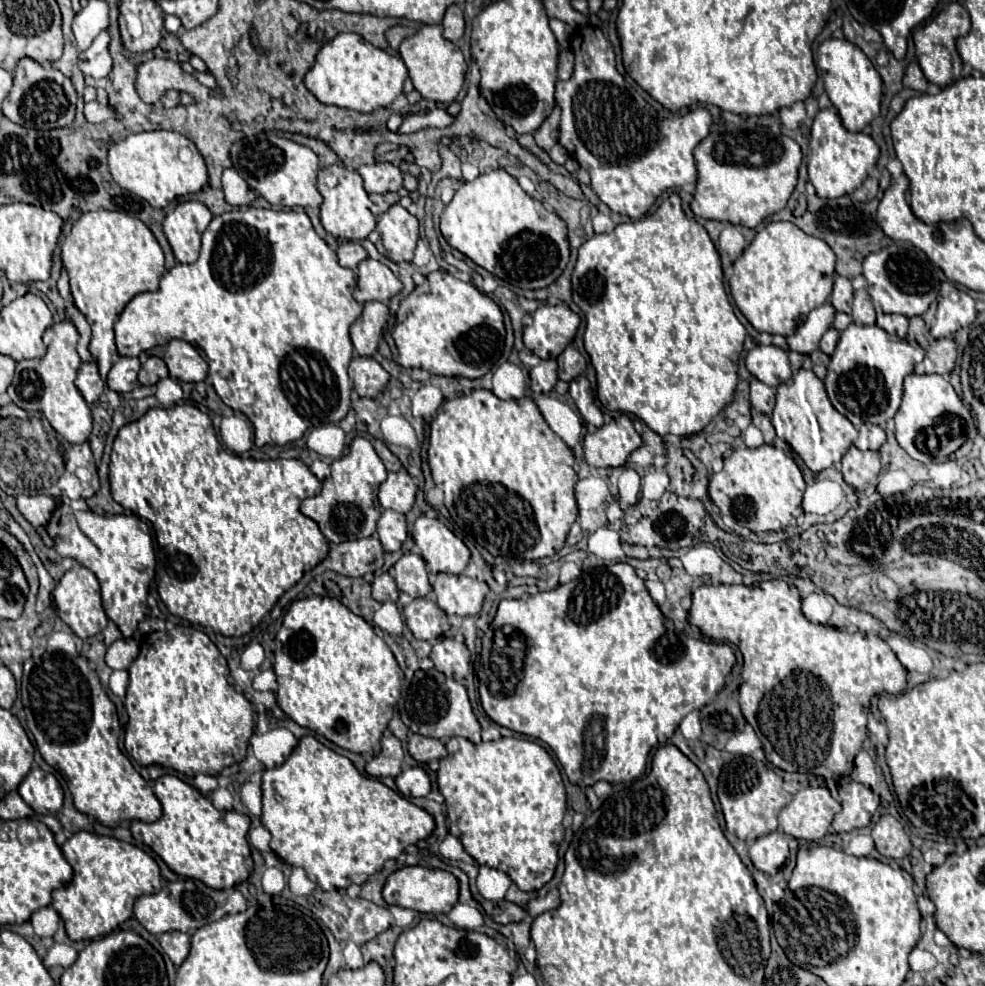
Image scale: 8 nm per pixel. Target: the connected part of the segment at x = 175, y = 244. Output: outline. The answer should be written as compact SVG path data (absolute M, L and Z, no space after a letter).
M184 201L176 205L164 219L164 233L180 263L192 263L200 251L200 237L212 221L210 209L200 201Z

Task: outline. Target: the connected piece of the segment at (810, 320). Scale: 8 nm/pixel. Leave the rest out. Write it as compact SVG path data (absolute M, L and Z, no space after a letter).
M830 301L812 309L806 315L806 319L796 327L796 331L788 337L790 349L804 355L810 355L812 351L816 351L822 335L832 327L834 315L836 315L836 309L832 309Z

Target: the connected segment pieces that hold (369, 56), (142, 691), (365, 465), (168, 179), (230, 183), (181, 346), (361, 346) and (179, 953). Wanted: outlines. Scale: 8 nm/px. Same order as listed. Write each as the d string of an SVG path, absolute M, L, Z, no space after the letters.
M338 33L318 51L316 63L306 73L304 83L322 103L372 113L378 107L390 105L402 93L406 77L408 69L400 57L388 55L358 33Z
M176 625L172 629L146 635L140 643L140 655L132 661L128 673L130 685L124 707L130 721L126 725L124 747L140 765L158 763L162 767L194 777L196 773L220 775L224 767L246 759L246 743L254 733L252 703L226 681L226 659L220 655L218 647L208 639L206 633L194 627Z
M356 437L350 445L350 453L332 463L332 475L324 481L322 491L314 497L304 499L300 511L320 525L324 537L330 543L370 537L376 531L376 521L382 515L382 505L378 503L376 493L384 479L386 469L380 457L376 455L372 443L364 437Z
M174 131L134 133L108 149L112 179L126 191L146 199L152 207L166 207L174 197L200 191L208 183L204 159L196 145Z
M234 169L224 171L222 189L224 189L224 195L226 195L226 203L230 203L232 207L250 205L256 199L256 191L250 189L248 183Z
M172 339L166 345L164 363L170 371L170 377L184 383L204 381L208 373L208 363L204 361L204 357L182 339Z
M380 301L364 303L362 315L350 327L350 339L354 349L364 355L372 357L378 351L378 341L382 337L384 325L388 321L388 305Z
M180 931L162 933L158 937L158 941L176 967L180 967L182 961L186 959L186 955L190 953L190 937L186 933L180 933Z

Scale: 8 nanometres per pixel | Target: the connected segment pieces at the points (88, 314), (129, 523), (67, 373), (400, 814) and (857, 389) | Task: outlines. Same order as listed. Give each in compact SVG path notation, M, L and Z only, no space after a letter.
M100 209L84 213L74 223L70 235L62 243L62 263L70 277L74 305L92 329L88 349L100 367L102 379L106 379L112 357L116 355L114 323L134 295L158 289L158 281L164 273L162 247L140 219L120 211Z
M60 503L46 531L54 541L54 549L62 557L76 559L90 571L94 571L99 584L102 605L106 615L118 625L125 639L131 638L138 623L146 617L146 597L148 586L155 578L155 551L153 538L150 537L148 525L136 515L116 515L116 517L100 517L98 523L88 525L88 535L82 533L74 511L70 505Z
M54 323L44 335L44 343L48 345L46 355L40 359L18 361L16 375L12 379L12 385L8 387L8 397L12 399L12 403L20 405L26 411L40 411L52 423L56 433L64 437L68 443L86 443L92 433L90 407L74 385L78 367L82 363L76 353L78 339L80 335L74 323Z
M308 735L308 737L302 737L300 739L298 747L292 751L292 755L288 757L288 761L284 765L280 765L276 769L268 769L268 771L262 773L262 825L270 831L270 835L272 835L270 849L278 857L282 857L292 867L302 867L306 871L308 879L312 879L320 889L324 889L324 891L336 891L336 889L346 889L352 883L362 885L370 875L374 875L376 871L380 871L388 859L396 859L408 845L414 845L420 839L426 839L434 831L434 817L428 811L424 811L424 809L416 807L414 803L406 801L400 793L392 791L390 787L386 787L378 779L368 777L368 775L360 775L358 769L352 765L350 759L346 759L344 755L334 753L332 749L328 749L320 741L316 741L312 735Z
M850 323L840 335L824 385L836 411L848 417L854 427L860 427L862 423L876 423L882 427L890 417L894 417L900 407L904 377L924 359L925 352L920 346L896 339L884 333L878 325L866 327L858 323Z

